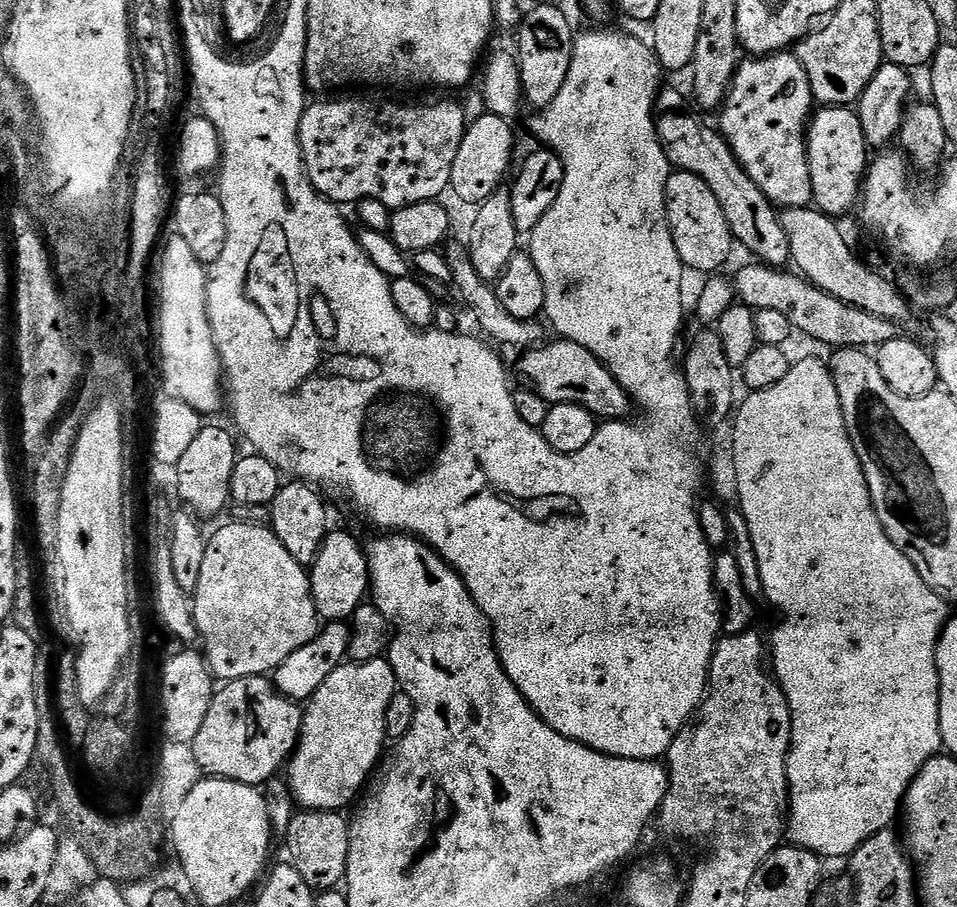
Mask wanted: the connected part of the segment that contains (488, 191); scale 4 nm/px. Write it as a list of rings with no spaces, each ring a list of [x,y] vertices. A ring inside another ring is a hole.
[[[483,115],[465,127],[462,146],[458,146],[458,154],[454,157],[450,185],[451,195],[456,195],[462,203],[472,206],[482,205],[502,188],[504,179],[509,179],[508,167],[512,164],[512,151],[516,148],[516,136],[512,133],[513,125],[500,116]]]

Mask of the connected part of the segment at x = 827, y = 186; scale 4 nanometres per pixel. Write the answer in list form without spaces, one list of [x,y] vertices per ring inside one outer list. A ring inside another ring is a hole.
[[[824,106],[819,109],[813,115],[808,126],[808,161],[810,162],[810,186],[812,187],[812,204],[821,212],[825,212],[827,216],[833,218],[841,218],[848,211],[857,207],[858,201],[862,195],[862,189],[864,186],[864,177],[868,174],[868,165],[870,163],[870,145],[866,137],[864,137],[864,131],[862,130],[862,122],[859,115],[851,107],[848,106]]]

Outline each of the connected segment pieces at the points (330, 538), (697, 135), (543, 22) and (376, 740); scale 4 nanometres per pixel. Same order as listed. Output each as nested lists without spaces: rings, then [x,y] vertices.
[[[329,531],[322,542],[320,553],[310,565],[312,597],[321,617],[328,622],[344,622],[351,618],[370,592],[368,557],[365,549],[348,532]]]
[[[661,87],[656,98],[656,133],[660,139],[662,150],[666,150],[666,158],[678,172],[698,174],[710,190],[714,190],[714,198],[722,202],[726,222],[732,231],[732,239],[748,252],[753,252],[755,259],[769,266],[784,266],[792,255],[786,230],[782,230],[780,212],[766,194],[746,174],[746,170],[738,162],[734,150],[724,140],[719,127],[707,124],[703,120],[695,103],[687,95],[683,96],[676,88]]]
[[[540,2],[537,7],[521,19],[518,29],[520,35],[520,82],[523,97],[533,104],[533,109],[543,110],[554,98],[558,98],[558,90],[562,90],[562,82],[566,82],[566,74],[570,74],[574,31],[568,16],[560,8],[552,4]]]
[[[384,658],[361,664],[345,662],[318,686],[304,708],[300,743],[286,768],[286,781],[301,809],[338,812],[361,795],[381,763],[380,751],[386,745],[386,710],[397,691],[396,675]]]

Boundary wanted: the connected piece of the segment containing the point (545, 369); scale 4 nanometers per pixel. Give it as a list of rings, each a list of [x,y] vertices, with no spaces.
[[[572,338],[543,343],[525,351],[518,364],[519,372],[530,382],[529,387],[549,404],[578,404],[602,420],[627,419],[634,405],[617,375],[605,367],[581,341]]]

